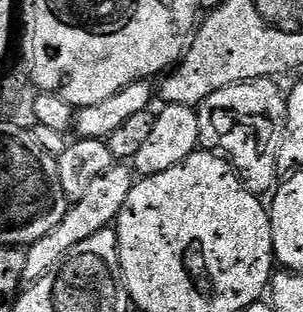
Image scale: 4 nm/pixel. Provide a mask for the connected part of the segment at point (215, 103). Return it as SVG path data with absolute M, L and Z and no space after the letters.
M259 77L255 81L243 81L239 85L230 85L224 89L218 89L213 95L209 95L198 106L199 115L199 139L202 148L207 151L218 151L226 155L235 172L243 181L243 186L256 195L270 194L276 188L280 180L279 156L281 155L281 143L283 132L287 126L287 99L284 90L275 86L274 80Z

